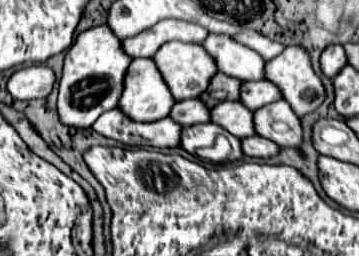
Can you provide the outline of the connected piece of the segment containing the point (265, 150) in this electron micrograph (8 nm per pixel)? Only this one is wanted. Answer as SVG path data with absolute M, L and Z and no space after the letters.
M249 136L249 138L243 138L243 154L251 156L251 158L271 158L271 156L277 156L279 154L279 146L273 144L271 140L267 138L261 138L261 136Z

